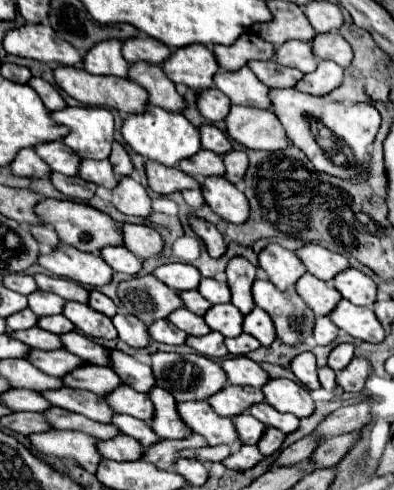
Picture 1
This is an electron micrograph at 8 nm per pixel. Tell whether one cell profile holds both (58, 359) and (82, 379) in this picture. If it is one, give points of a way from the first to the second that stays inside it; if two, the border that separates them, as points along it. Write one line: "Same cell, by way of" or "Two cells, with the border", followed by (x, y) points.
Two cells, with the border (64, 379), (64, 377), (68, 376), (70, 373), (73, 373), (73, 370), (80, 369), (81, 366), (86, 366), (88, 364)

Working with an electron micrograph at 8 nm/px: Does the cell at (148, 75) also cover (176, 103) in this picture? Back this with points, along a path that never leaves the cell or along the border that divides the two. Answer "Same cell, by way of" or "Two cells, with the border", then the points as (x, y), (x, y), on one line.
Same cell, by way of (155, 96)

